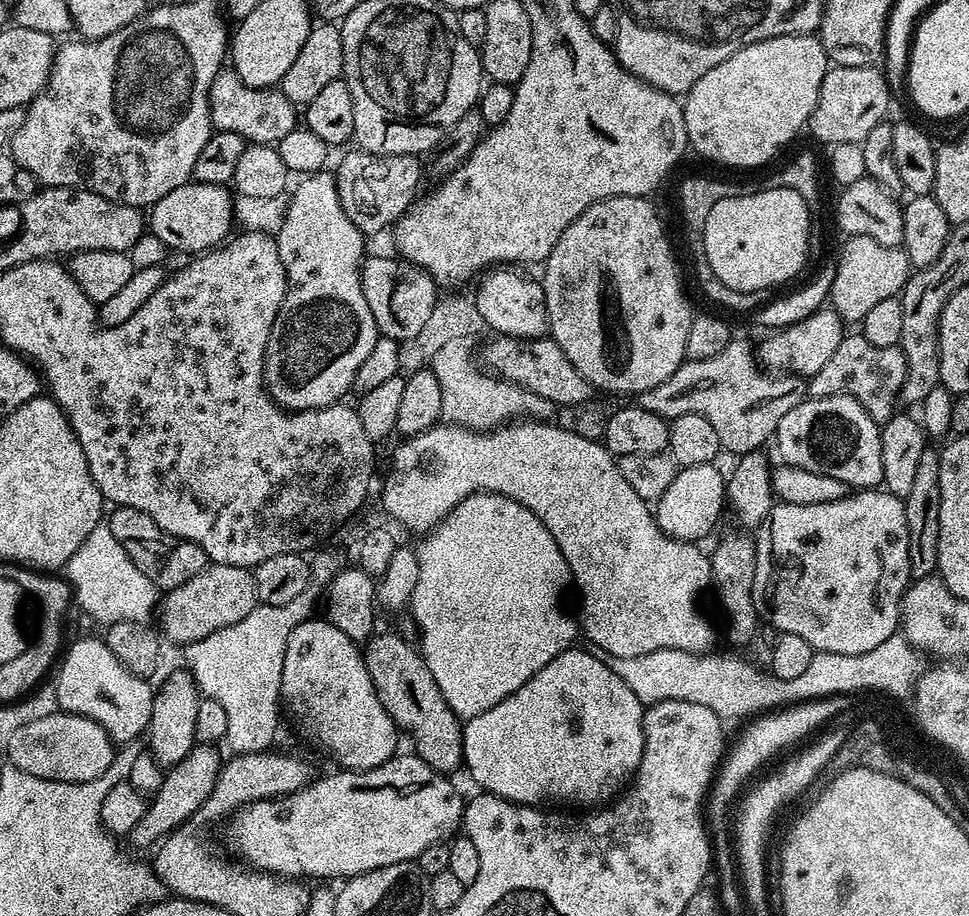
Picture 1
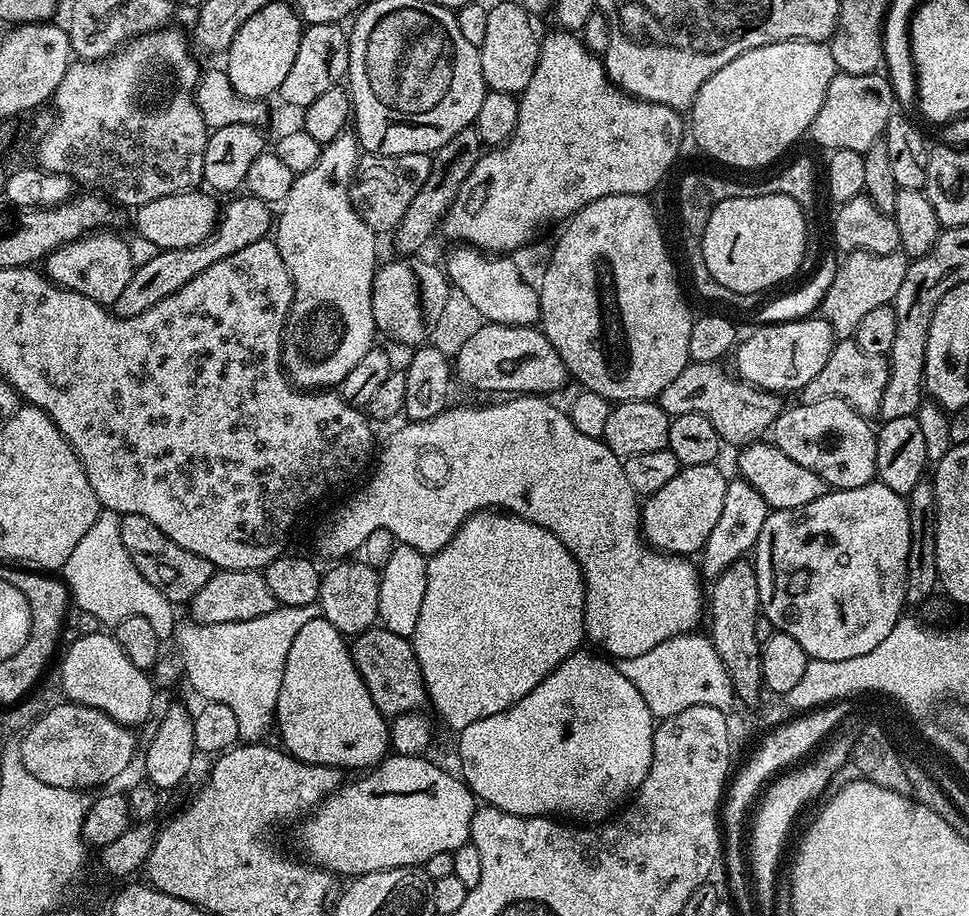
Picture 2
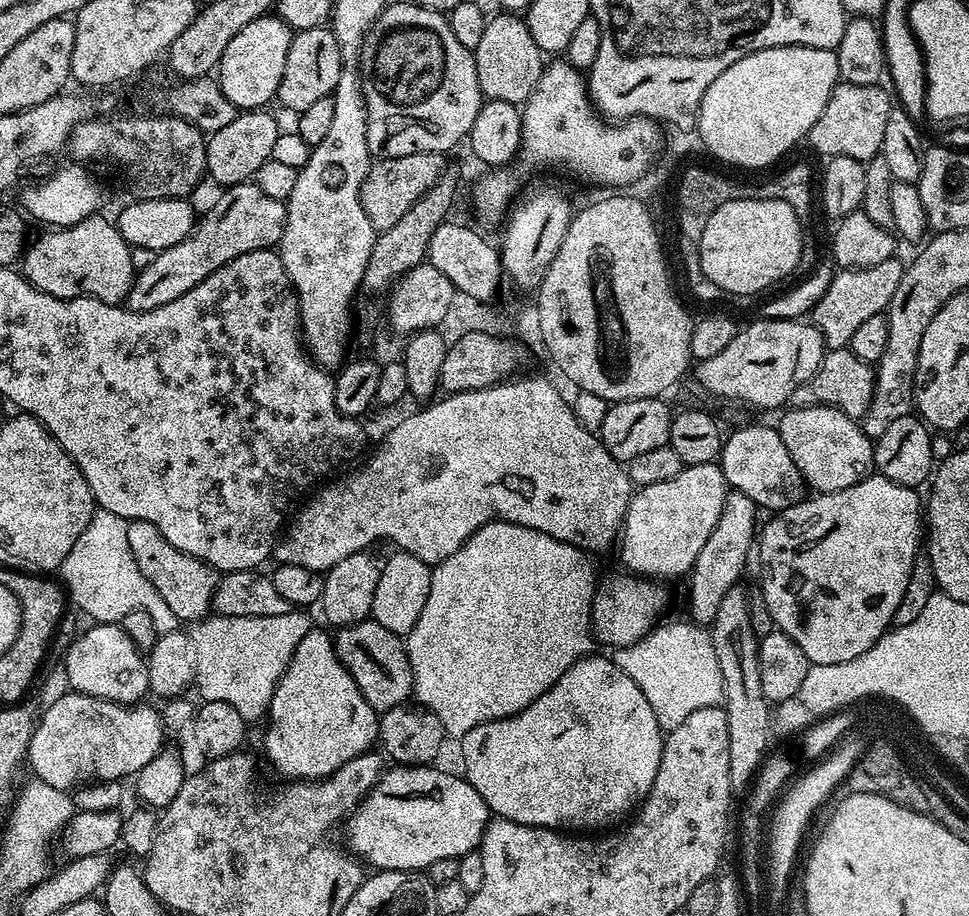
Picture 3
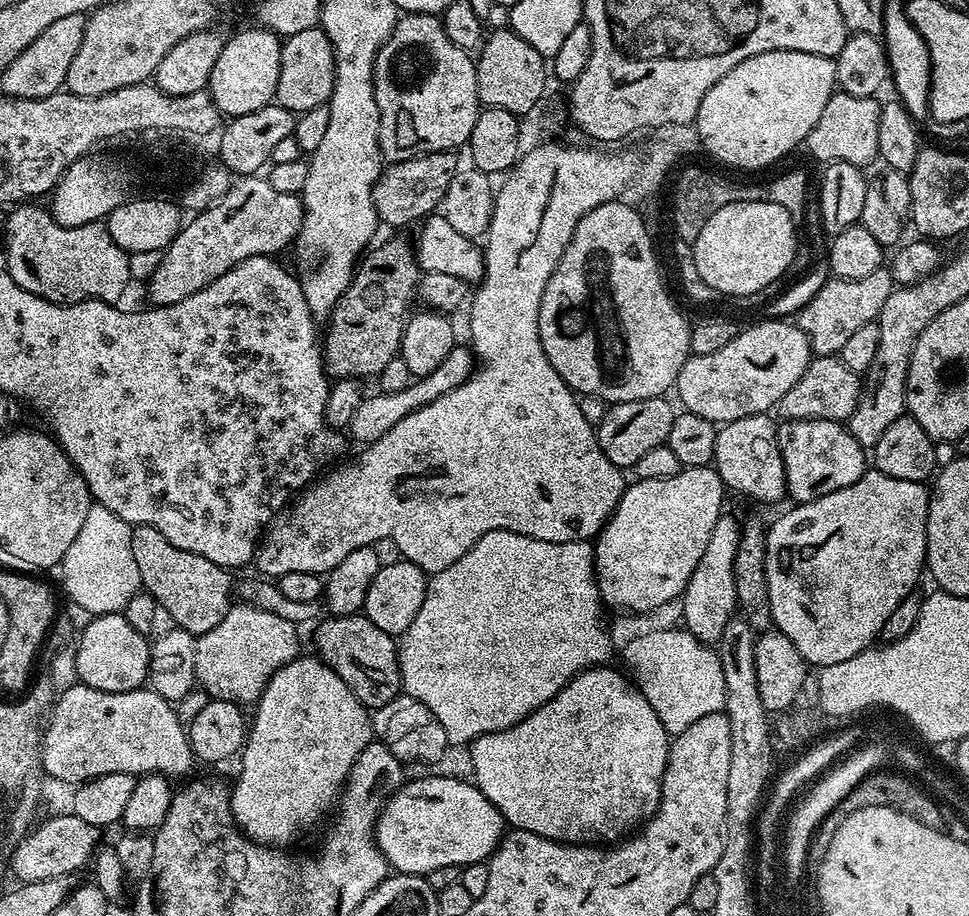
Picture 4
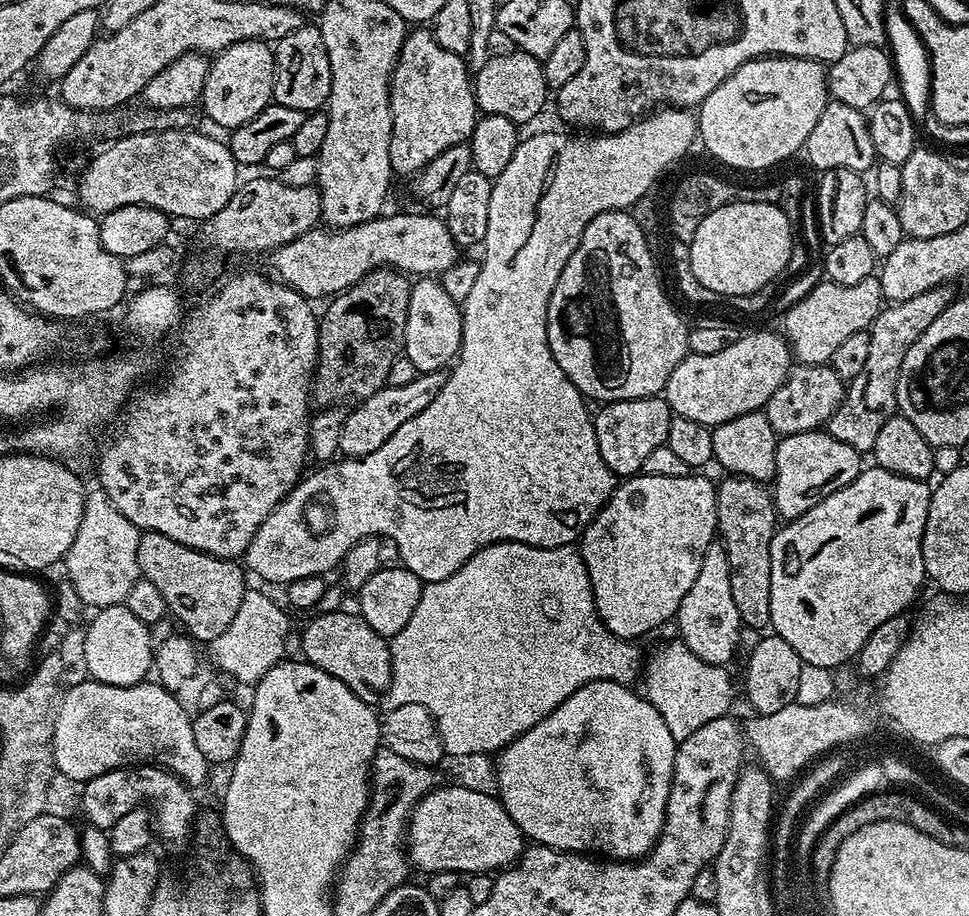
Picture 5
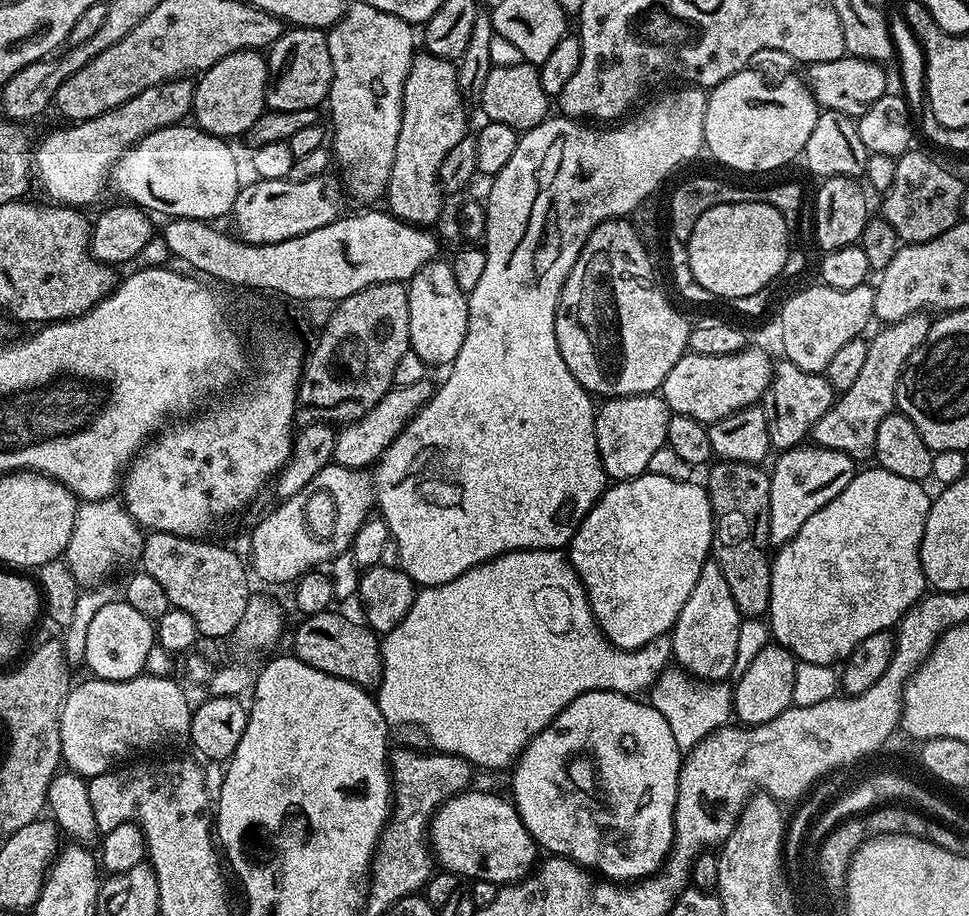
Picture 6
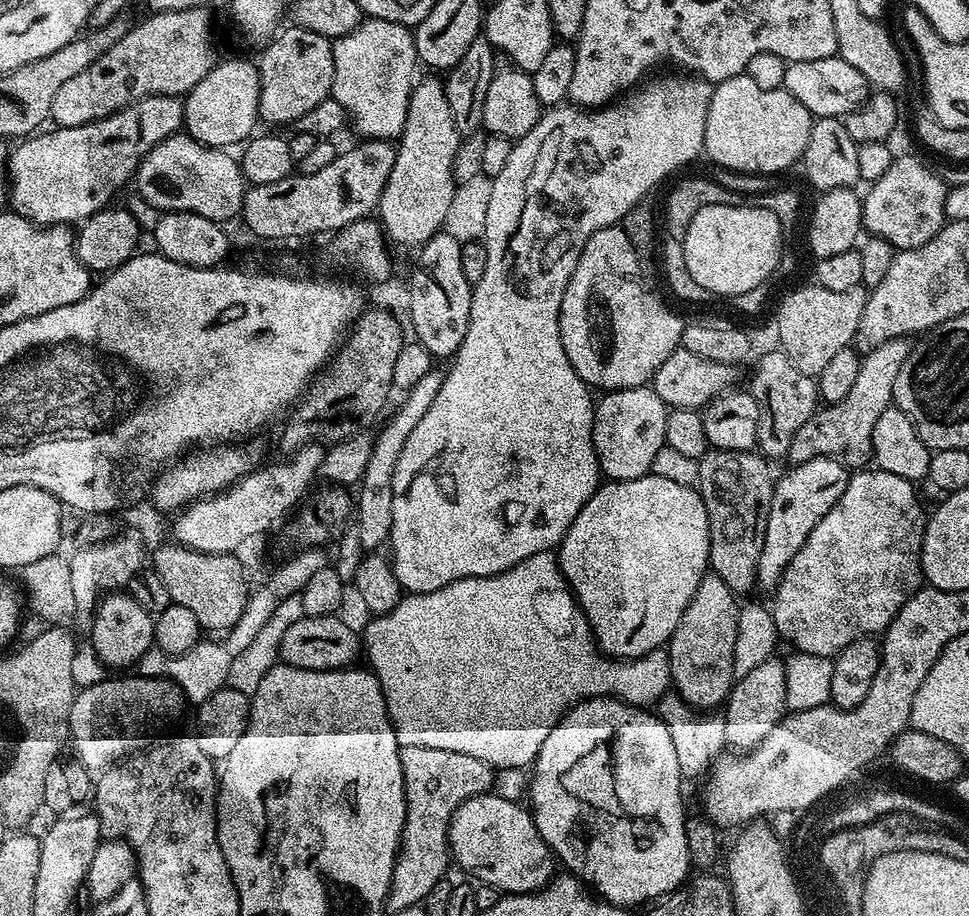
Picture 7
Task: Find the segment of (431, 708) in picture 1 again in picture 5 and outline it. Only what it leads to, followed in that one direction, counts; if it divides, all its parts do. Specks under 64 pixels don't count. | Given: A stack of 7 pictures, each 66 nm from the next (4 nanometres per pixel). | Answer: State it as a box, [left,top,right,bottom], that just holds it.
[300,610,392,706]

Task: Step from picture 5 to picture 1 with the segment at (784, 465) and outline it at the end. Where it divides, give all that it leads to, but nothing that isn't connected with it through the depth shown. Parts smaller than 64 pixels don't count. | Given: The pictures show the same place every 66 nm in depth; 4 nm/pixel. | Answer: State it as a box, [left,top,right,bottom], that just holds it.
[774,396,883,490]

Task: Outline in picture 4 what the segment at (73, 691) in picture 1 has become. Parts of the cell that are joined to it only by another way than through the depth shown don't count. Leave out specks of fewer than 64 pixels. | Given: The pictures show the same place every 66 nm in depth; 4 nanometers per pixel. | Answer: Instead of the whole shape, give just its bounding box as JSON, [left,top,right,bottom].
[74,611,150,692]

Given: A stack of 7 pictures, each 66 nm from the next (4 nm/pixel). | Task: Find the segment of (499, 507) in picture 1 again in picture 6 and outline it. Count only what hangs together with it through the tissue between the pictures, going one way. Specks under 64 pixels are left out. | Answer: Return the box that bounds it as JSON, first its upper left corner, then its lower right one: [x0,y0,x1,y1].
[374,548,674,770]

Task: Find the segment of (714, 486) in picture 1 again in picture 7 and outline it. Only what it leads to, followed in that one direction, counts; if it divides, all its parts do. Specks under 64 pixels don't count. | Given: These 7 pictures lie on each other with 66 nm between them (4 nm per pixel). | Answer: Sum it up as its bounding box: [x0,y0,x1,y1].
[558,474,710,660]

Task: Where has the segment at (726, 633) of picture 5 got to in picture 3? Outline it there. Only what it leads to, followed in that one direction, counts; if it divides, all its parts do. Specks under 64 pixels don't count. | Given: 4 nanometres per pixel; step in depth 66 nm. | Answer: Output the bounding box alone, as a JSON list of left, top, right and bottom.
[686,490,758,626]

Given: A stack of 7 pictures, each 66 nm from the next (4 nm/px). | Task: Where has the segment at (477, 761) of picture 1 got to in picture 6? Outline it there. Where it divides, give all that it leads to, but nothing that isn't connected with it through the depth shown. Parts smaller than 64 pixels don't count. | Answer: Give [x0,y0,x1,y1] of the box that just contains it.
[510,690,682,882]

